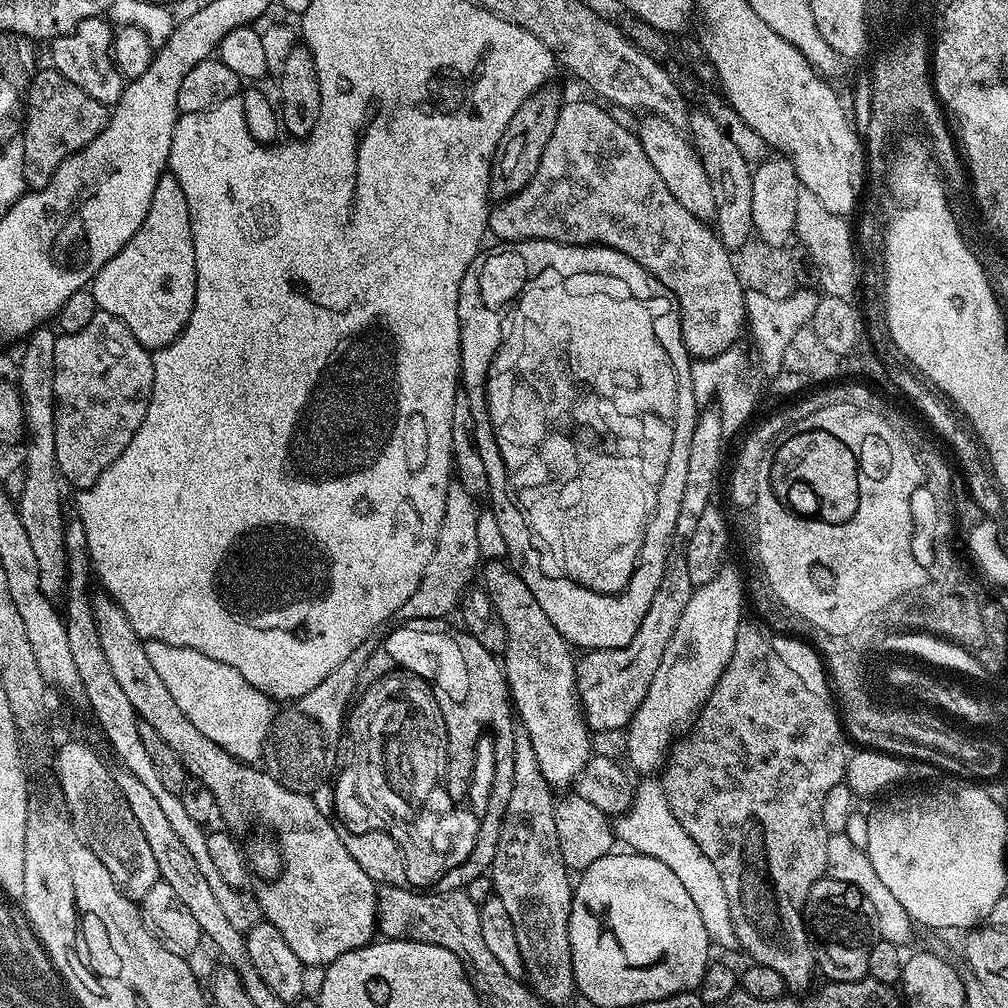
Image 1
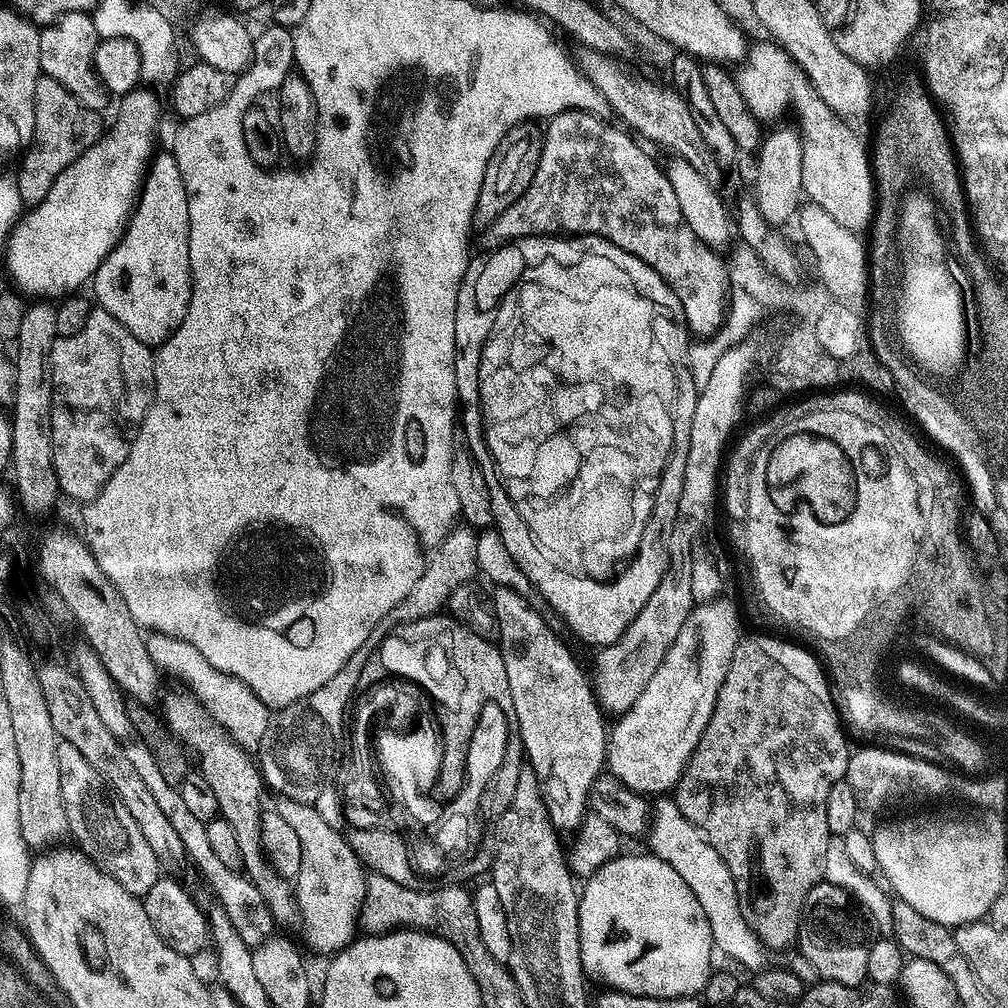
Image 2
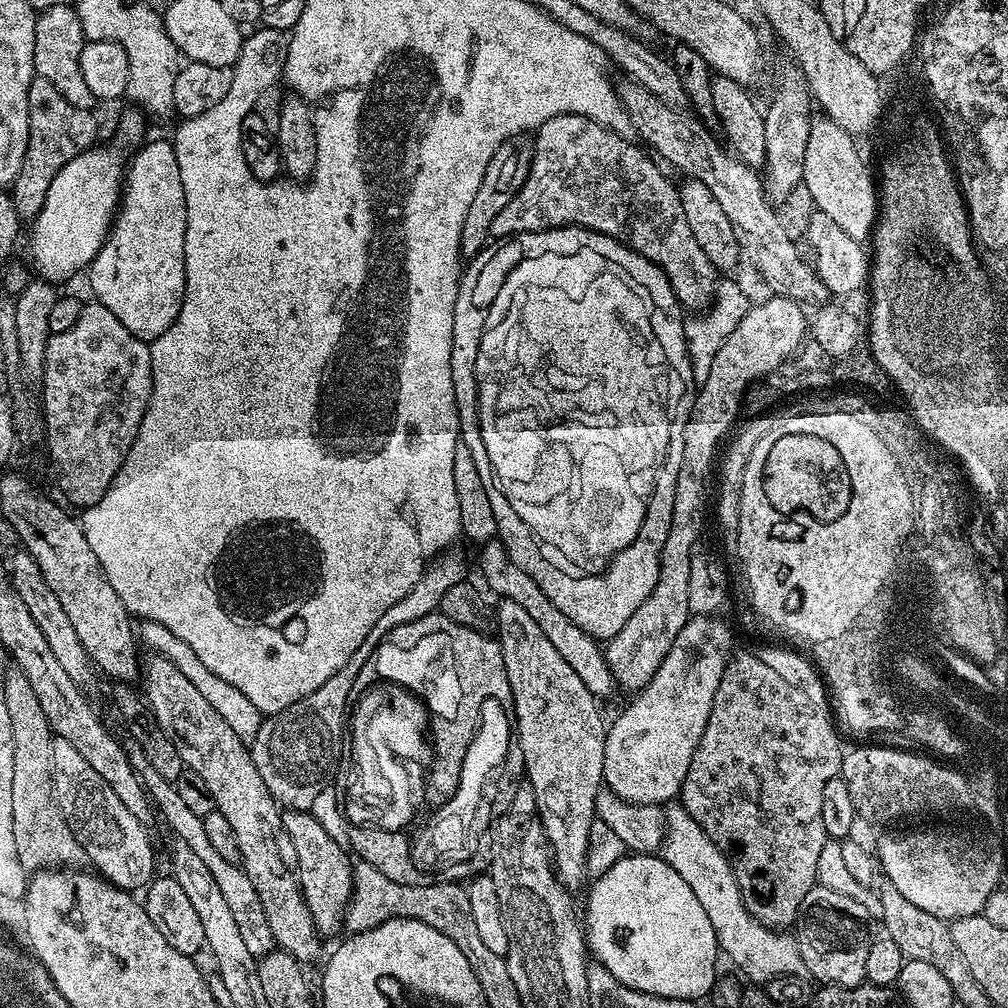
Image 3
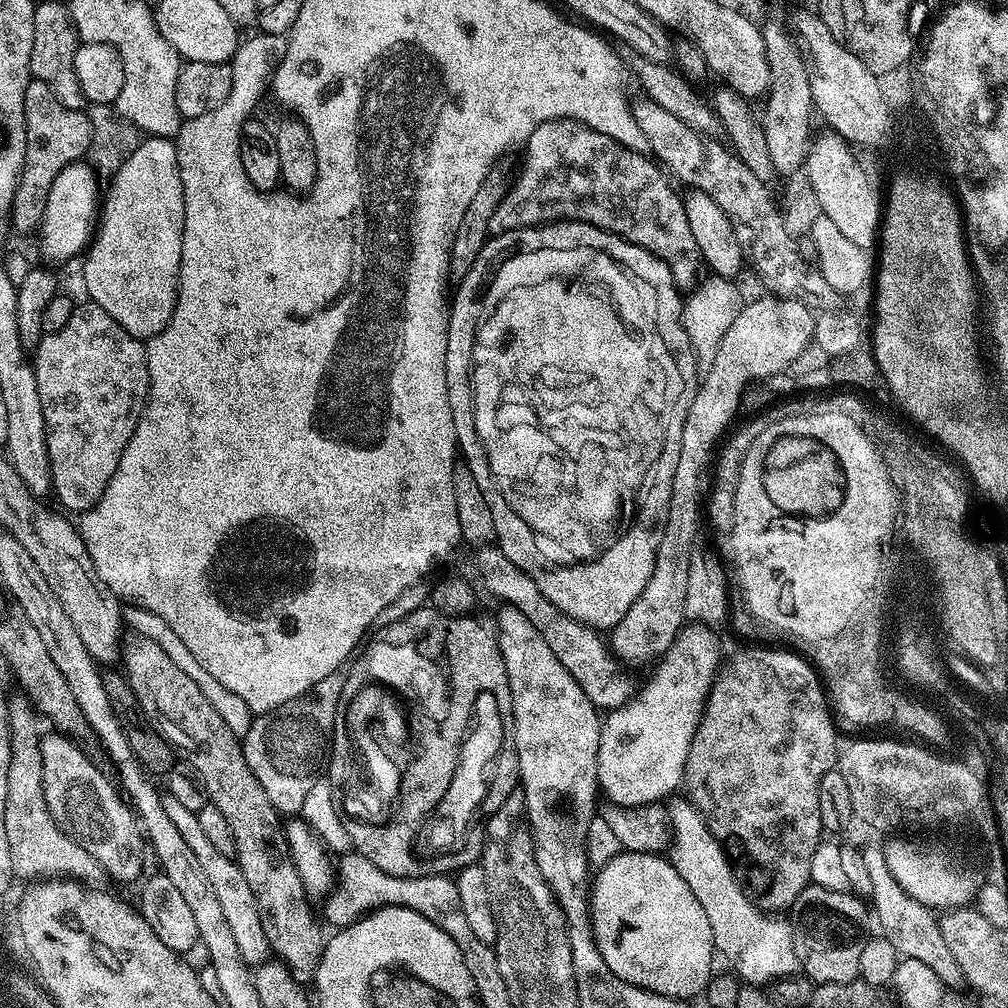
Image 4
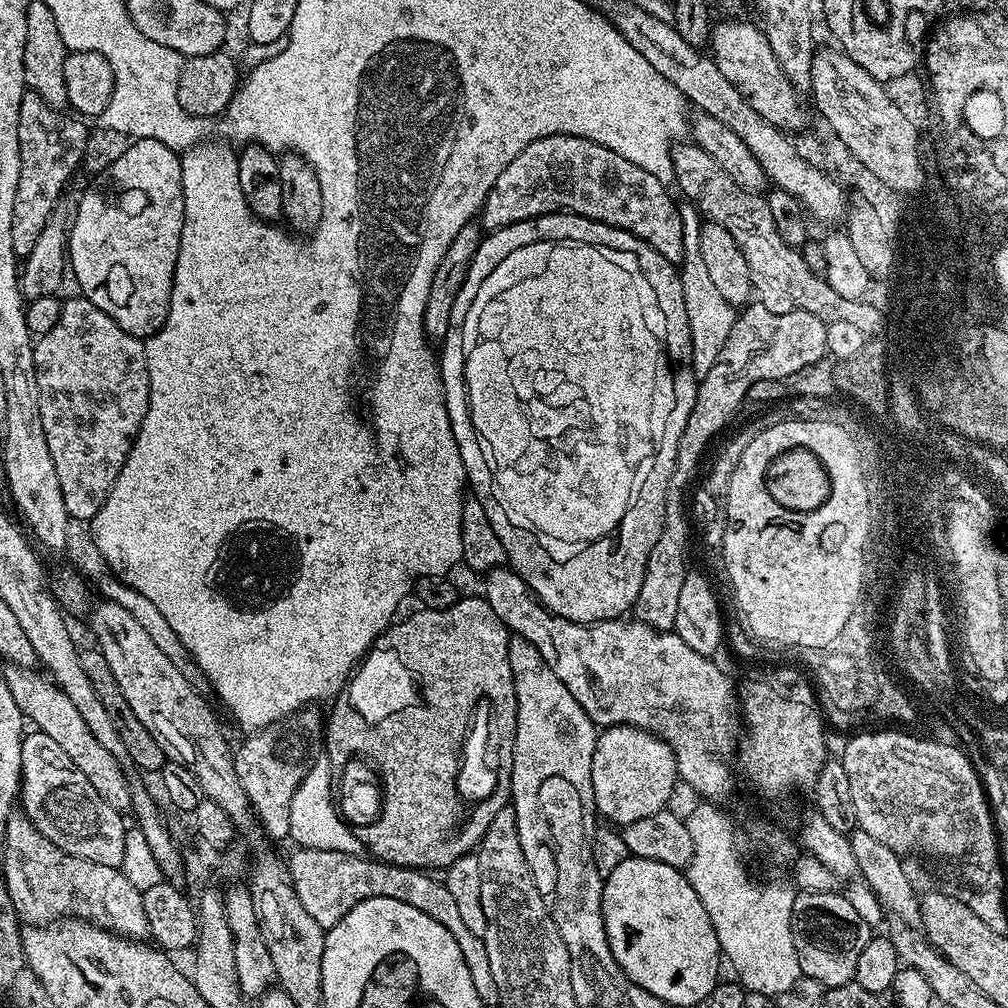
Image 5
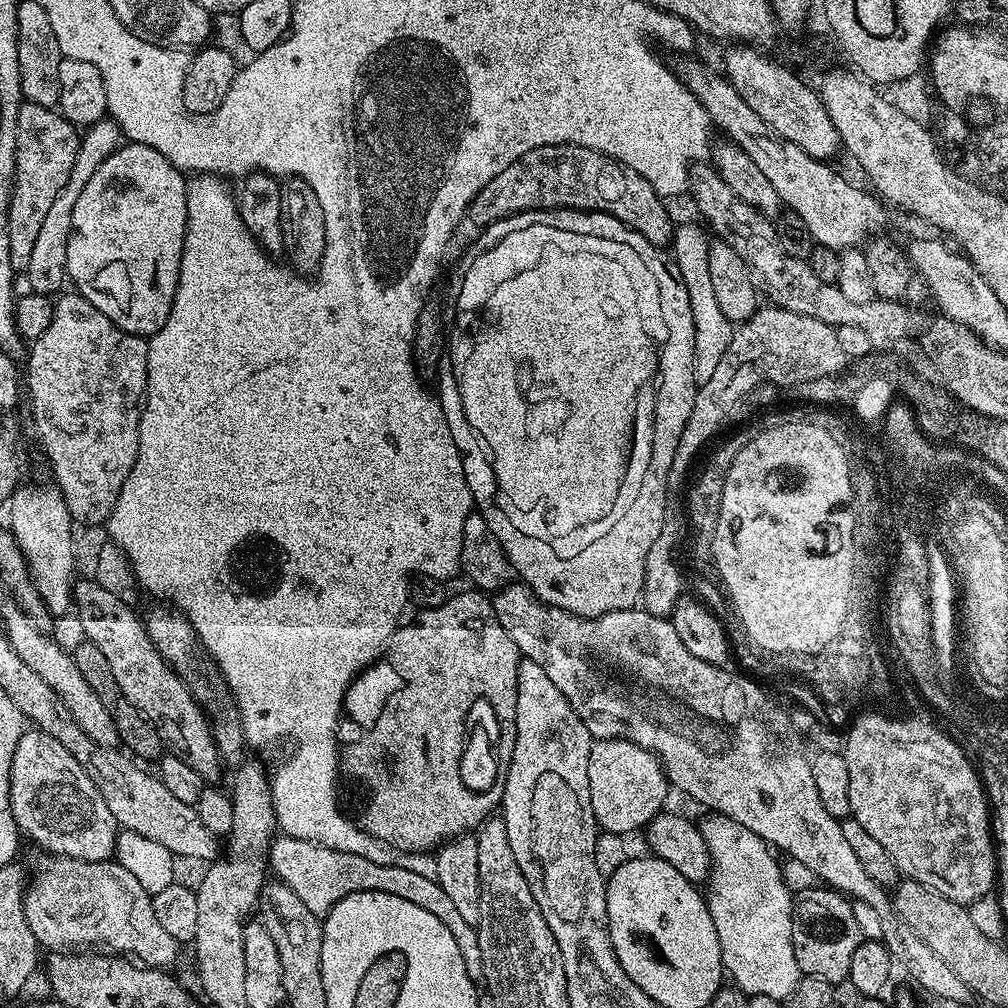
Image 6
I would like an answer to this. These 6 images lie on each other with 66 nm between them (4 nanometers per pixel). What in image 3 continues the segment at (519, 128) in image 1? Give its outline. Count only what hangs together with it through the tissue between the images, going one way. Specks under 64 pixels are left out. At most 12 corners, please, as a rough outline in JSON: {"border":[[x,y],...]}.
{"border":[[531,135],[511,136],[490,158],[466,210],[460,255],[485,251],[492,223],[522,190]]}

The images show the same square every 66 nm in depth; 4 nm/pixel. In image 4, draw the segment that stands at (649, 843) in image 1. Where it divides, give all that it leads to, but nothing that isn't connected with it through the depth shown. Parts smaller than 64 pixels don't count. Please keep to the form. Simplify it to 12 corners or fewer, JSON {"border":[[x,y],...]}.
{"border":[[687,798],[670,859],[748,986],[798,965],[791,923],[762,911]]}

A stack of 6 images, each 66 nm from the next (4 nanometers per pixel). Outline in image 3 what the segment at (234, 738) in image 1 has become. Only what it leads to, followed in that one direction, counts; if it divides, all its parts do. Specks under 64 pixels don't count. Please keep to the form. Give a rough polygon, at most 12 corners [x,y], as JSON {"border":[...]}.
{"border":[[153,620],[138,636],[166,657],[245,742],[255,738],[262,713],[254,702]]}

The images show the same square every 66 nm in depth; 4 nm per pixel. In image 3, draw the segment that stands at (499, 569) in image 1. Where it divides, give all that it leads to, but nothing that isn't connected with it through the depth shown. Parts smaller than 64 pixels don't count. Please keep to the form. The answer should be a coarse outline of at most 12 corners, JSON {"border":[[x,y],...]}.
{"border":[[538,622],[496,628],[560,883],[586,880],[606,720]]}

